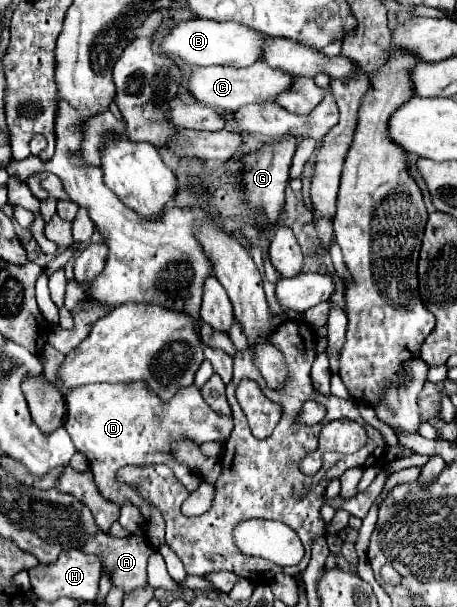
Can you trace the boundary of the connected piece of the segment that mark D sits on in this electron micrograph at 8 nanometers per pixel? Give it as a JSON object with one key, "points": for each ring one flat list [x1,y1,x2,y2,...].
{"points":[[129,383,129,385,83,385,73,387,65,391,65,421,63,427,71,435,71,441,79,453,83,453,91,465,91,473,95,475,95,483,101,489,105,497,121,505,125,499,129,499,133,505,137,505,145,517,145,535,153,549,157,549,165,563,169,575,183,583,187,573,181,565,181,559,167,547,165,543,165,519,161,511,155,505,147,505,147,499,141,497,141,493,127,483,121,483,119,487,113,485,117,481,117,471,127,465,151,465,151,463,165,463,173,469,177,481,187,489,195,491,199,485,199,475,191,471,189,467,177,463,169,453,171,439,189,437,195,443,203,441,227,441,229,433,233,431,233,421,229,417,217,415,201,397,199,389,191,385,189,389,181,389,169,403,163,403,157,395,149,393,145,385,141,383]]}

